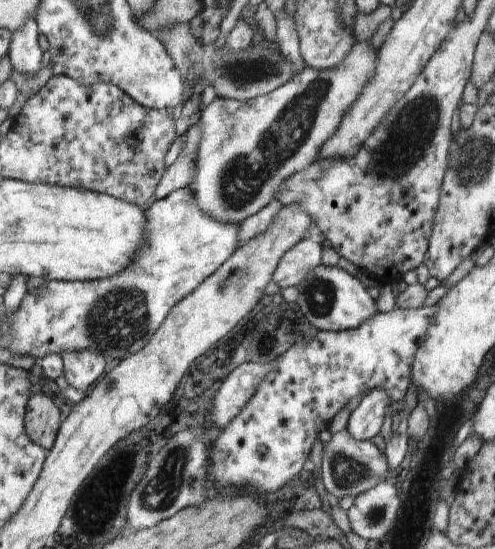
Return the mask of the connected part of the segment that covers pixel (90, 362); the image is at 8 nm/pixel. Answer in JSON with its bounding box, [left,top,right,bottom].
[61,351,105,392]

